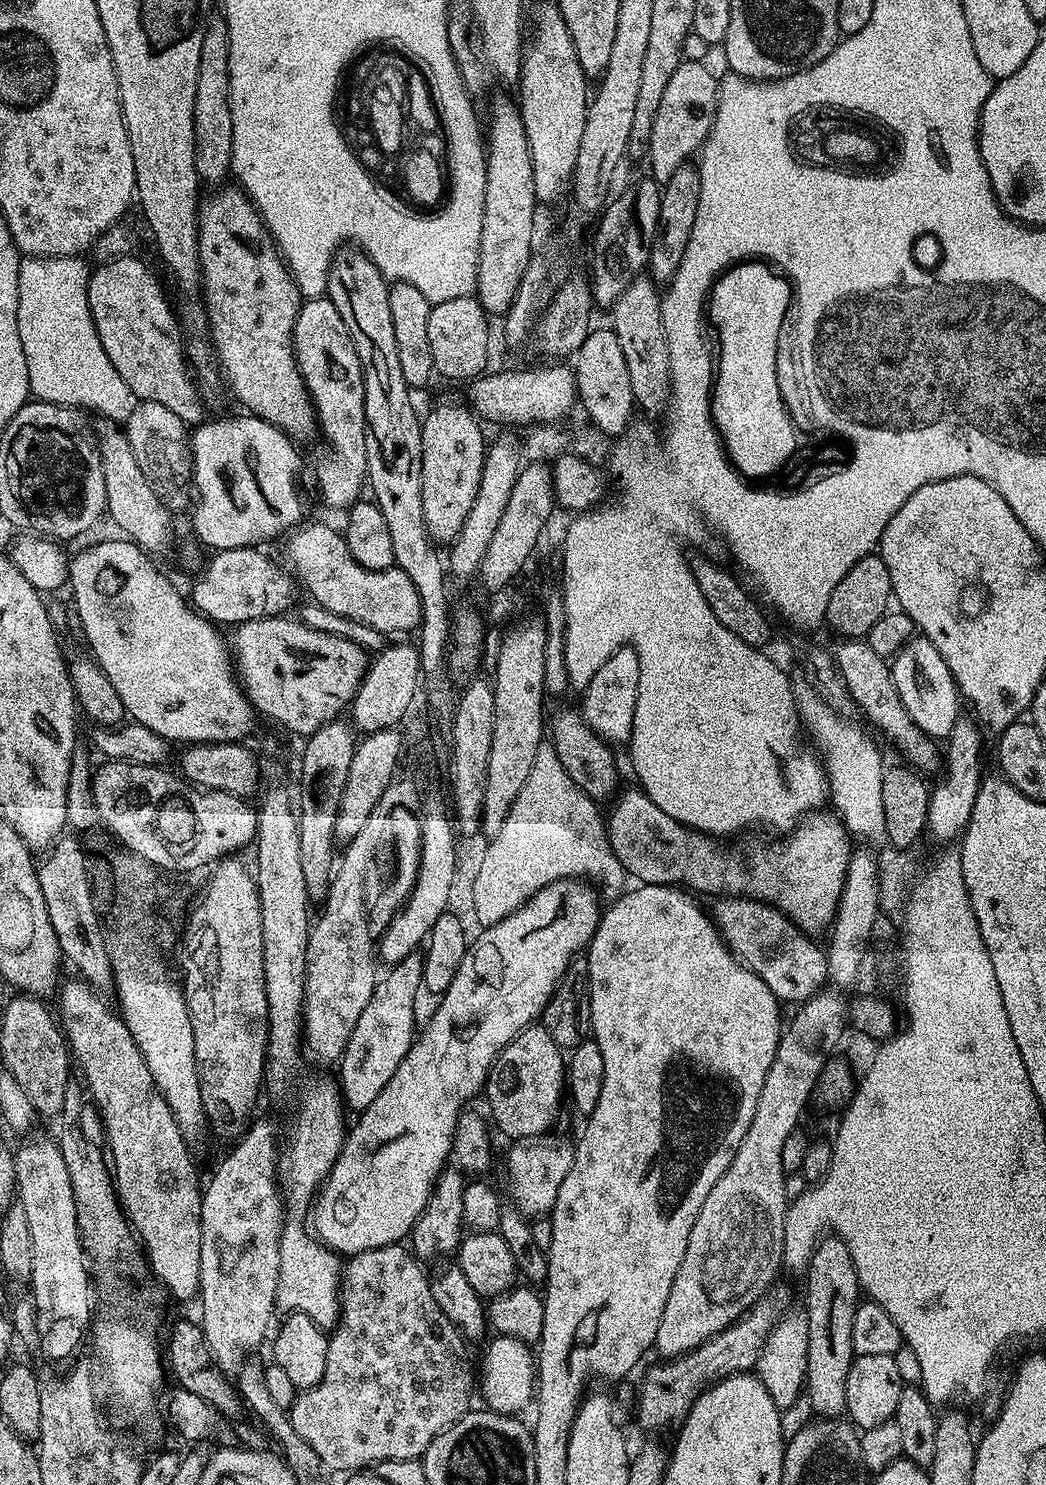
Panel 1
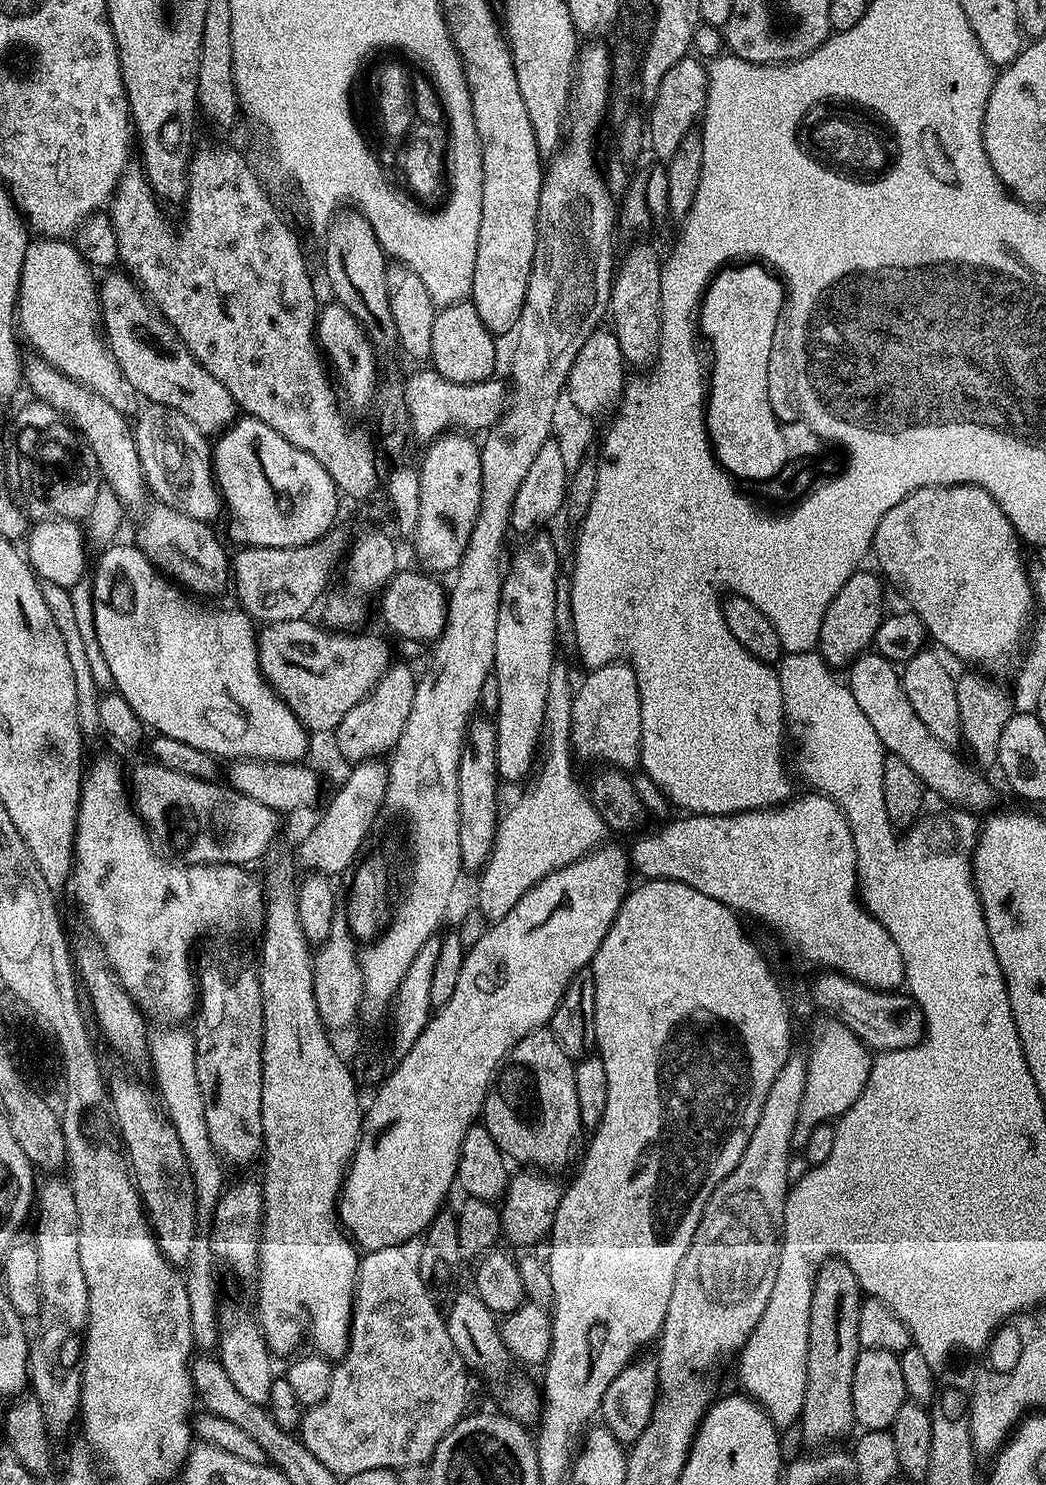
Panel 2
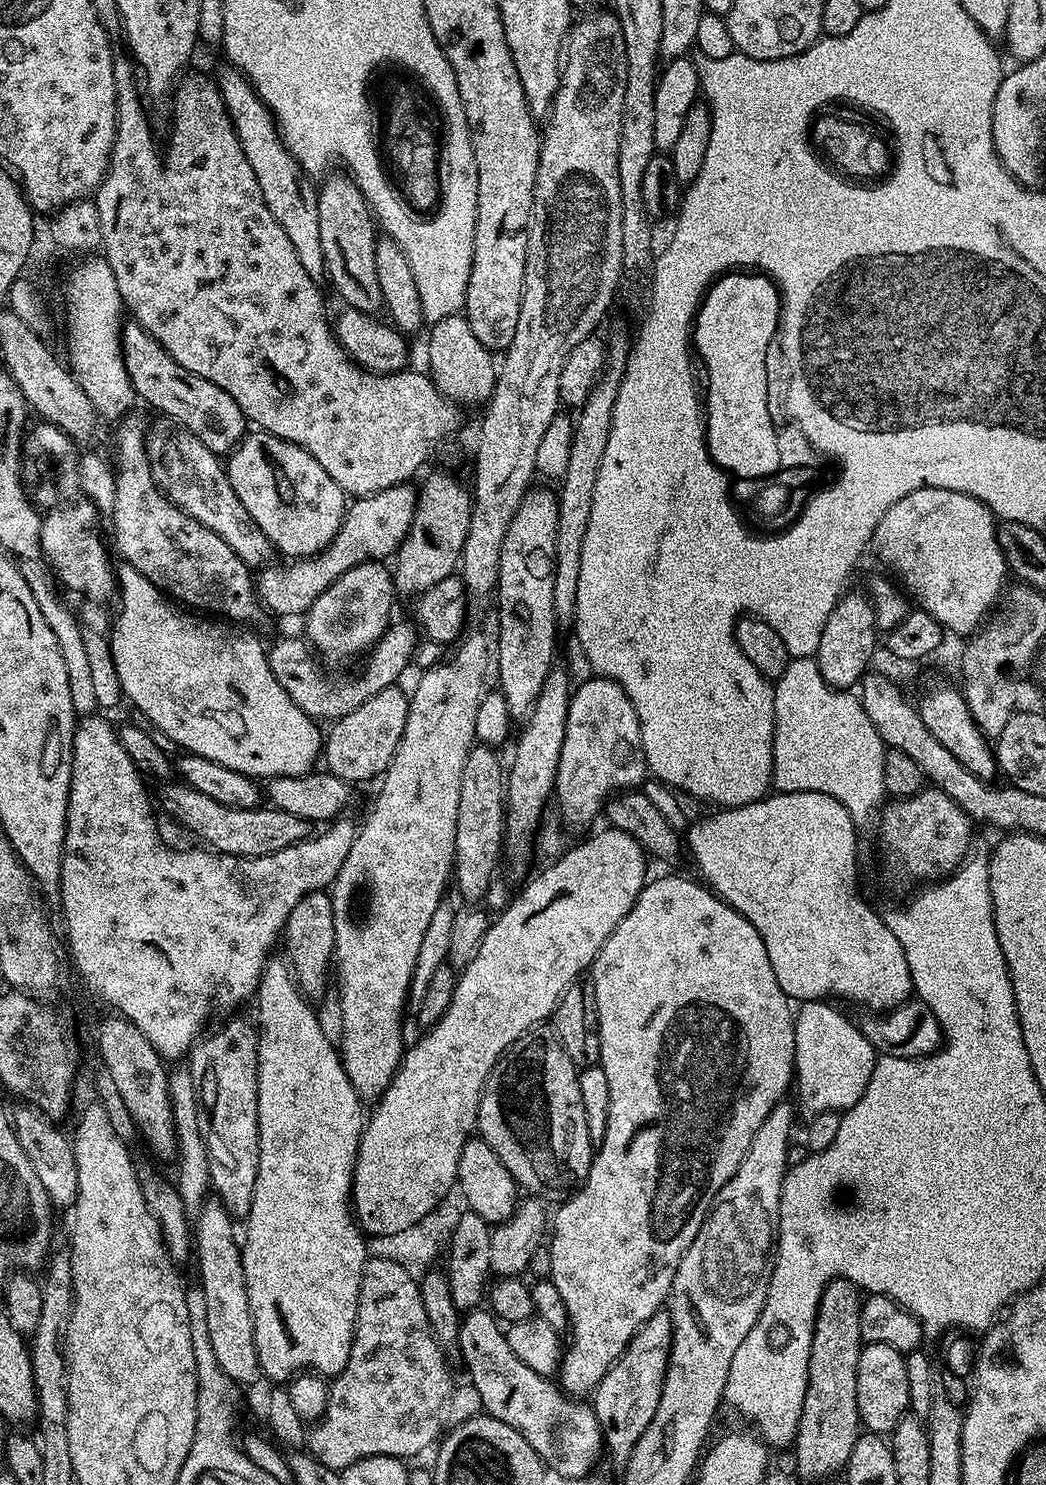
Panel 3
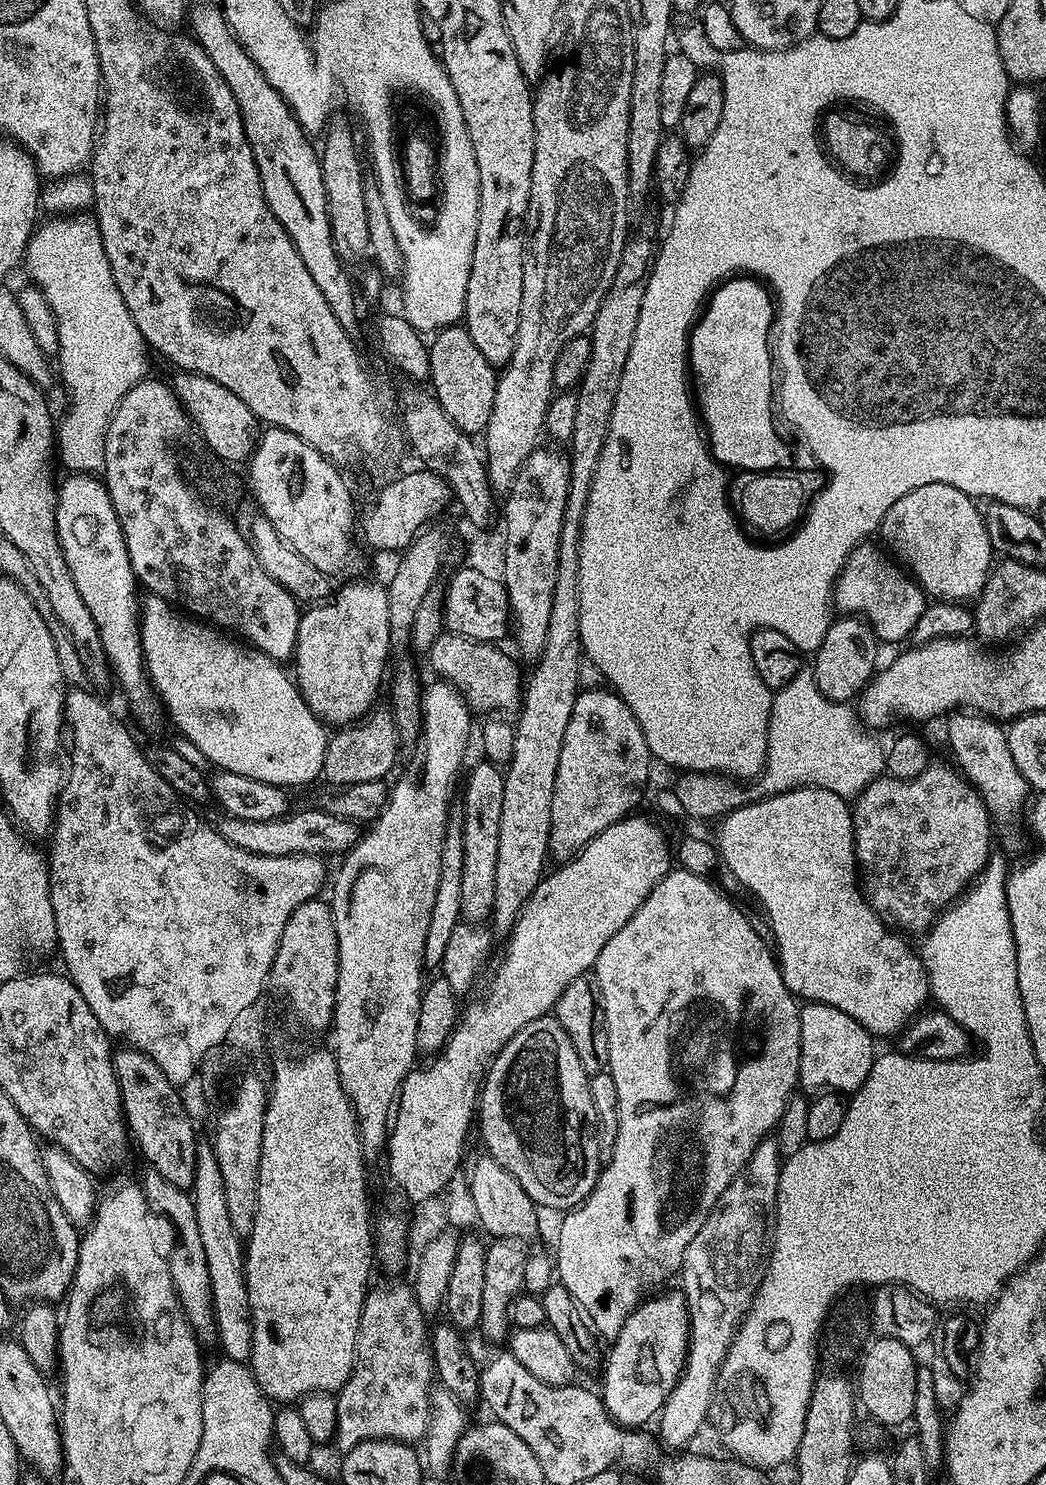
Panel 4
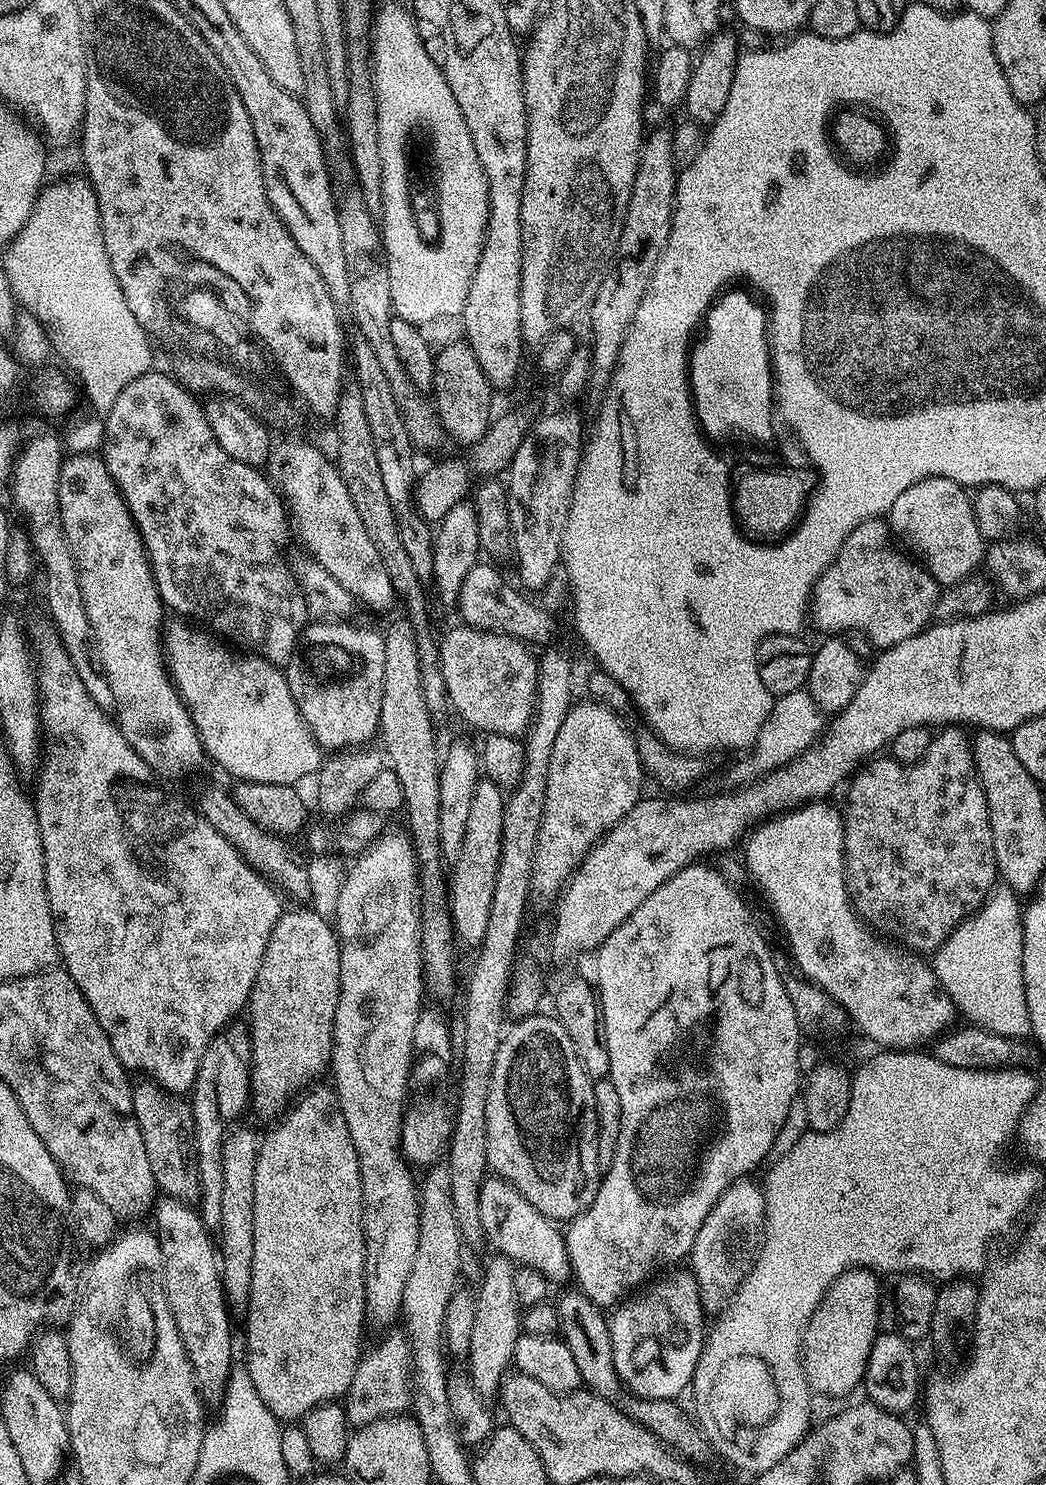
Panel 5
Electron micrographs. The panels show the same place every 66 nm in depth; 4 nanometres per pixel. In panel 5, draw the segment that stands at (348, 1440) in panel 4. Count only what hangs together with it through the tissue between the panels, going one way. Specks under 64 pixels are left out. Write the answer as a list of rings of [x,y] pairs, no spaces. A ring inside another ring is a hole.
[[[398,1330],[398,1332],[389,1331],[387,1334],[389,1336],[384,1336],[380,1341],[377,1342],[376,1345],[373,1346],[372,1349],[365,1351],[363,1355],[361,1355],[360,1360],[356,1363],[356,1373],[354,1374],[354,1378],[350,1382],[350,1386],[348,1387],[348,1395],[343,1397],[342,1403],[344,1406],[344,1414],[348,1417],[348,1423],[351,1425],[353,1429],[361,1428],[362,1426],[366,1426],[370,1422],[374,1422],[375,1420],[381,1420],[382,1418],[386,1418],[387,1416],[399,1416],[401,1414],[407,1413],[409,1409],[413,1407],[413,1361],[412,1361],[412,1345],[409,1343],[408,1336],[405,1335],[403,1331]]]

